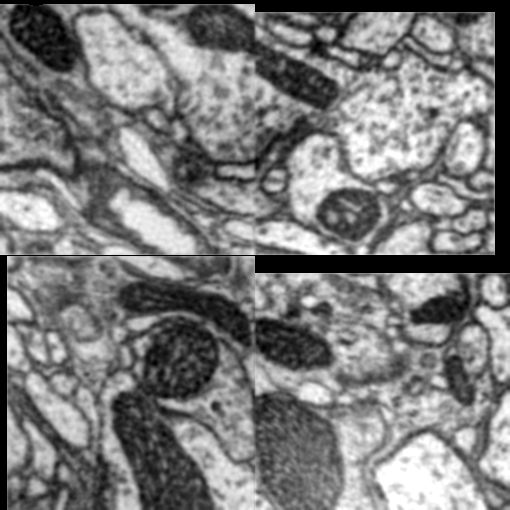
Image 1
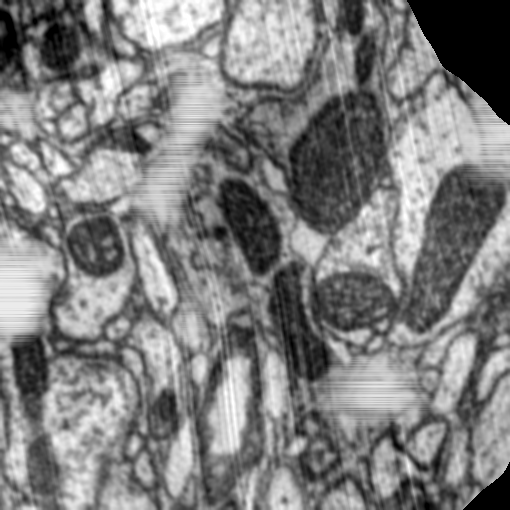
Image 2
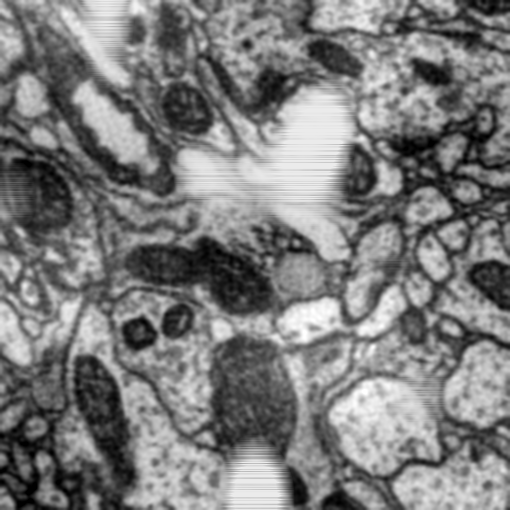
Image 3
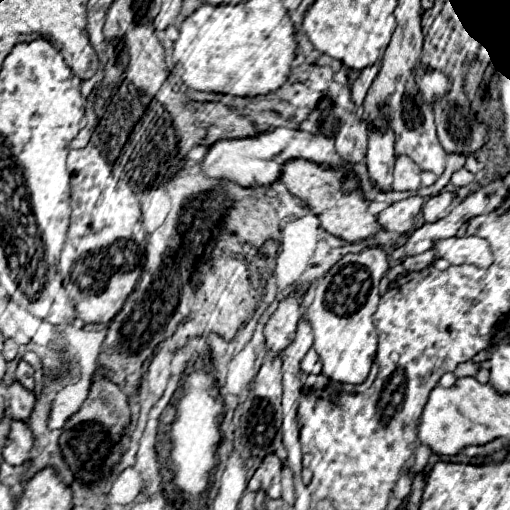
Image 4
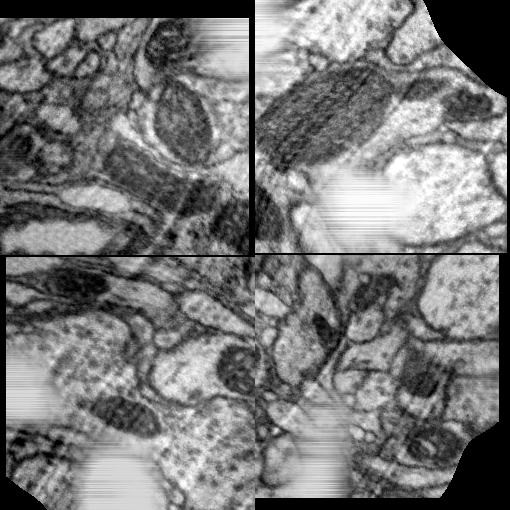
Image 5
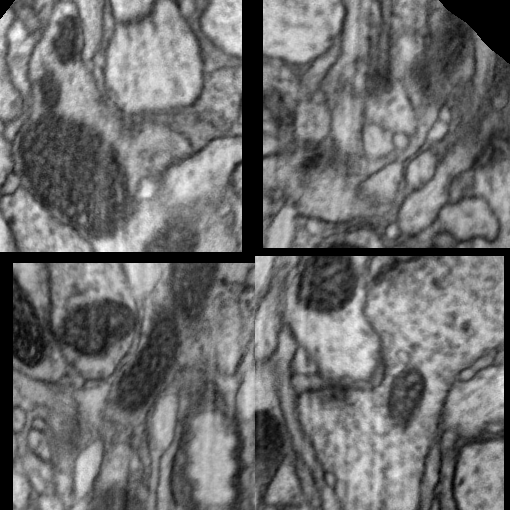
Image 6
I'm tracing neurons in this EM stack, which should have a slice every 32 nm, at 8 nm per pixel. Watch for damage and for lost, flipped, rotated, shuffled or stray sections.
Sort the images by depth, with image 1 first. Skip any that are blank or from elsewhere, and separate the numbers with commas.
1, 2, 5, 6, 4, 3

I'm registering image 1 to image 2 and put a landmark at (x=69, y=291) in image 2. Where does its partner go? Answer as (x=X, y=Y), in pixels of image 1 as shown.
(x=335, y=163)

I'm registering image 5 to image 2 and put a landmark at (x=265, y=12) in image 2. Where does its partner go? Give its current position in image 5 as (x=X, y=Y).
(x=473, y=200)

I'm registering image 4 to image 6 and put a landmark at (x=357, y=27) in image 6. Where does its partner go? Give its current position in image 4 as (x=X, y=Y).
(x=401, y=43)

